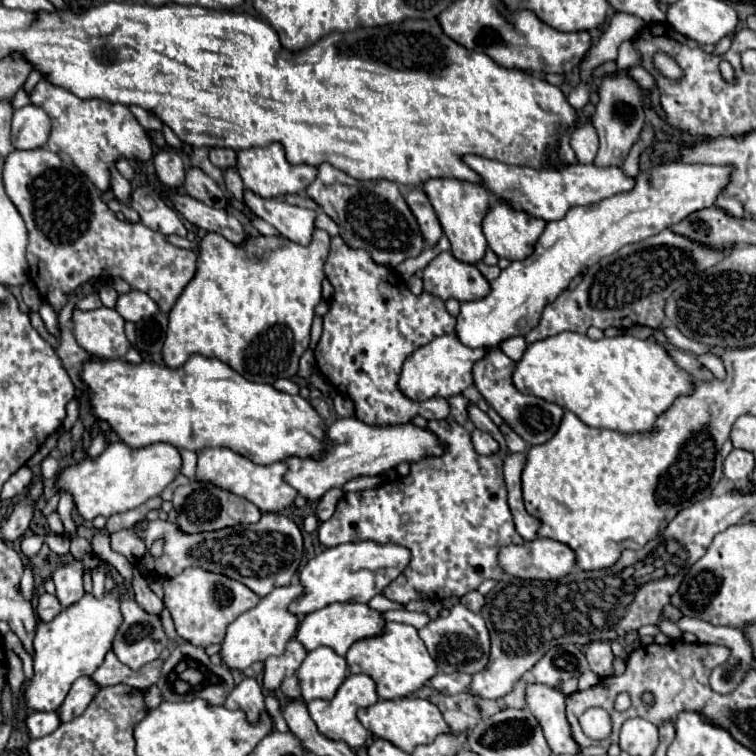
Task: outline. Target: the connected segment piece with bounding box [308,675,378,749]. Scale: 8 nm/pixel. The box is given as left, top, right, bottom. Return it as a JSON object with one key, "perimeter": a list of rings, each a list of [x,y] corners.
{"perimeter":[[[348,675],[344,679],[344,683],[340,685],[340,689],[336,691],[334,699],[324,701],[324,699],[314,699],[308,703],[308,713],[314,719],[318,731],[332,741],[344,741],[346,745],[350,745],[352,749],[360,749],[362,745],[366,745],[368,739],[368,731],[362,727],[362,723],[356,717],[356,711],[360,707],[370,707],[378,701],[376,695],[376,687],[374,681],[368,675]]]}

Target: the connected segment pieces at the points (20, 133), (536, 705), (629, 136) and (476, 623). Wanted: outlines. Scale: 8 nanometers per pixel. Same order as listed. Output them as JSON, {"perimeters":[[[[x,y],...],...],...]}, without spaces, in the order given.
{"perimeters":[[[[26,105],[14,111],[12,119],[12,145],[14,149],[30,151],[46,145],[50,137],[50,117],[34,105]]],[[[540,683],[526,685],[526,705],[540,723],[550,749],[556,755],[560,753],[574,755],[580,749],[570,735],[570,725],[566,723],[564,699],[566,697],[554,687],[546,687]]],[[[628,69],[618,71],[612,77],[606,77],[598,89],[598,95],[600,95],[600,101],[598,101],[596,111],[592,115],[592,123],[594,123],[594,129],[598,133],[600,147],[598,147],[594,165],[598,165],[598,167],[610,167],[610,165],[622,167],[624,159],[628,157],[628,151],[638,141],[640,131],[644,127],[646,97],[644,97],[640,85],[630,77]]],[[[464,605],[450,609],[448,617],[438,617],[418,631],[420,639],[426,643],[430,657],[436,661],[442,673],[478,673],[486,667],[490,657],[490,637],[484,619],[478,613],[468,611]]]]}

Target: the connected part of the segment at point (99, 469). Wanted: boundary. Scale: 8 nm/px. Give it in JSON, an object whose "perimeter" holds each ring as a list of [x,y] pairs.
{"perimeter":[[[114,441],[96,459],[86,457],[76,465],[66,467],[56,477],[54,487],[58,493],[70,493],[78,515],[86,521],[92,521],[98,515],[110,517],[134,509],[146,499],[160,495],[162,489],[176,479],[180,465],[180,453],[170,443],[152,443],[140,449],[132,449],[122,441]]]}

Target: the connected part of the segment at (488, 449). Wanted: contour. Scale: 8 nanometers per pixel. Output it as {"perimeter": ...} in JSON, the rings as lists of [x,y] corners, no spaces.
{"perimeter":[[[474,429],[474,433],[472,433],[472,443],[474,443],[474,449],[480,455],[494,455],[494,453],[500,451],[498,441],[494,437],[490,437],[488,433],[478,431],[478,429]]]}

